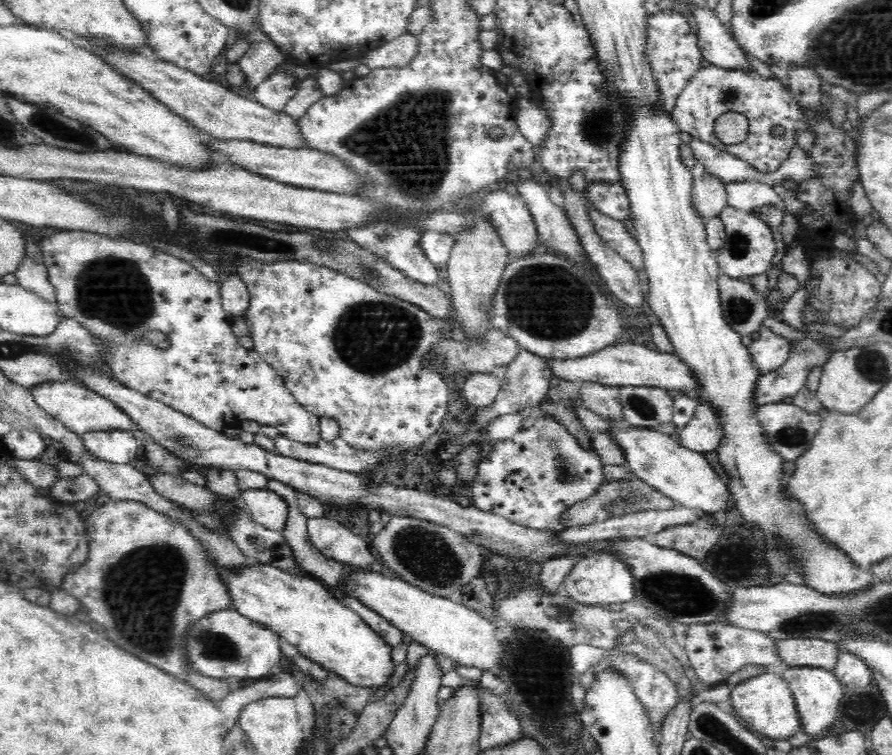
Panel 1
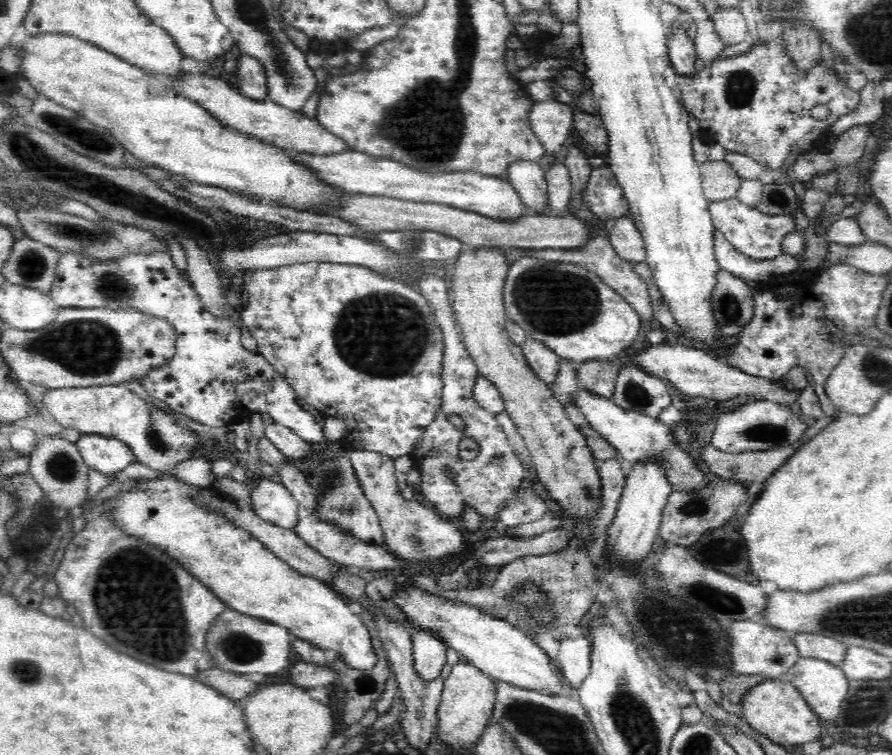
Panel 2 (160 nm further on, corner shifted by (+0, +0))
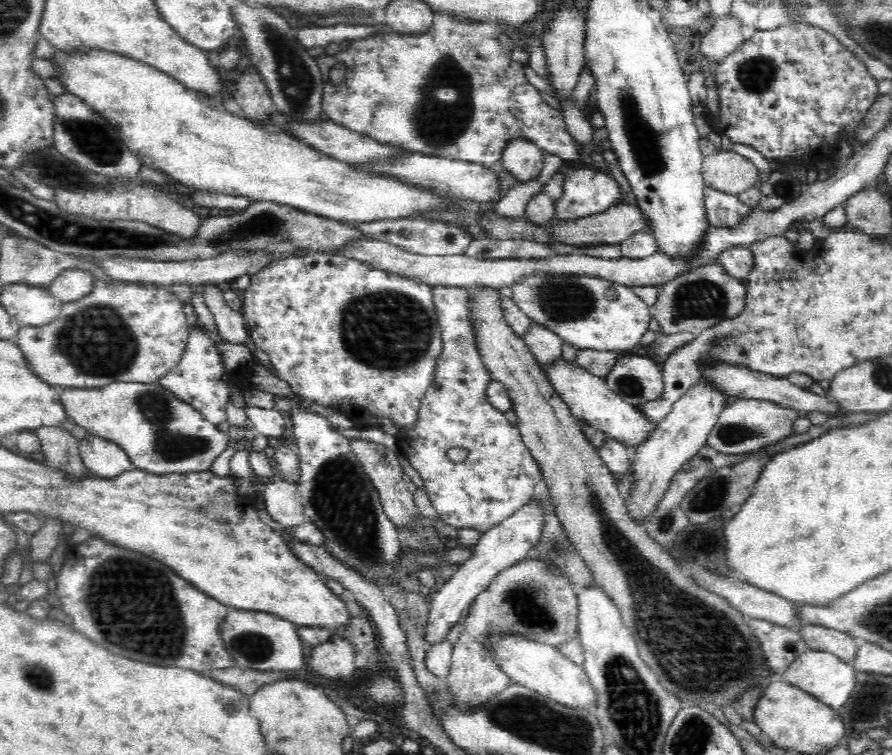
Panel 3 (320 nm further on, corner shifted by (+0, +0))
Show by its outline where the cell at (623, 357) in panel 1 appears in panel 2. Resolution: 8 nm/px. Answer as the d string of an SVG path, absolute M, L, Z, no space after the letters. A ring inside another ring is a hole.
M680 344L676 345L652 345L640 356L634 356L628 360L630 364L638 364L634 369L642 369L647 377L656 377L659 380L670 380L677 390L691 397L703 396L704 398L730 400L738 396L759 398L760 401L785 403L786 406L794 404L798 399L799 391L792 391L779 381L762 377L752 377L742 373L736 368L722 364L722 361L714 360L714 357L703 353L702 350L694 350Z

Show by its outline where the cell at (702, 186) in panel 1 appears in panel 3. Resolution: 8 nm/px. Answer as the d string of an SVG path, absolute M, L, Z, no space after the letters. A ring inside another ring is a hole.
M719 151L703 159L703 180L705 185L718 189L722 193L737 195L759 181L764 176L758 168L750 162L748 157L740 156L736 152Z

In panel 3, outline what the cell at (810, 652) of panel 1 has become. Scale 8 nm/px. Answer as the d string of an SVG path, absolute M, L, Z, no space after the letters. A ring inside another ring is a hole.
M806 624L799 634L811 650L832 653L847 663L852 663L858 651L857 641L850 634L824 629L822 625Z

